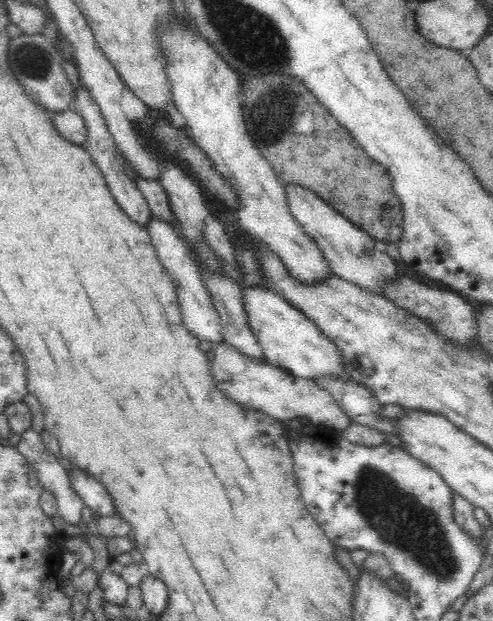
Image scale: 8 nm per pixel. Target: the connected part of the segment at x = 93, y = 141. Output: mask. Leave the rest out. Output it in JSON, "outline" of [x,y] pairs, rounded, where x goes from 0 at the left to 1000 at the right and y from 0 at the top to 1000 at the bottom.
{"outline":[[[164,137],[158,143],[154,155],[150,156],[150,167],[144,169],[144,176],[148,176],[152,184],[164,185],[168,196],[172,196],[172,203],[176,203],[176,235],[172,240],[181,245],[181,251],[185,251],[189,262],[193,262],[201,274],[205,274],[217,303],[227,311],[231,322],[245,332],[245,337],[249,337],[266,354],[296,366],[300,356],[308,351],[308,340],[302,337],[300,327],[294,324],[290,312],[276,304],[274,295],[254,280],[247,261],[239,253],[241,245],[233,227],[219,211],[209,184],[205,184],[197,164],[189,161],[189,155],[185,155],[181,145],[176,145],[172,138]]]}

